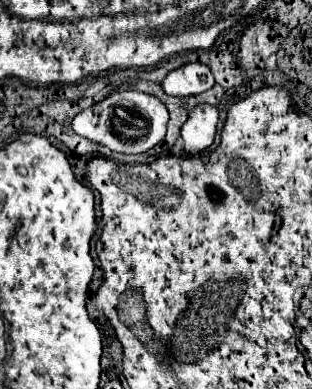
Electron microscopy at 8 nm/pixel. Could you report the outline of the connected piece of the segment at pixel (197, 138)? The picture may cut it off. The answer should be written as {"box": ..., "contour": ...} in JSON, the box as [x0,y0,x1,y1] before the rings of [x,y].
{"box":[180,104,218,156],"contour":[[[198,104],[190,112],[180,132],[184,140],[184,152],[190,156],[196,156],[208,150],[214,142],[216,126],[218,126],[218,110],[210,104]]]}

